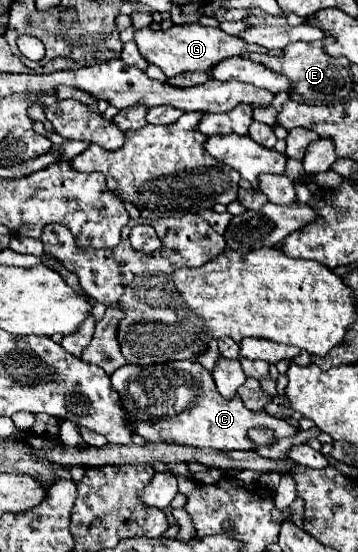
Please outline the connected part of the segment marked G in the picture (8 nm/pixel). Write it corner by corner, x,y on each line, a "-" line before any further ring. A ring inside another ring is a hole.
198,22
194,24
174,24
170,30
162,32
152,32
150,28
138,30
134,36
138,50
146,56
146,60
150,64
156,64
162,68
162,72
172,78
184,72
206,72
210,74
212,68
232,56
244,56
250,54
248,44
240,38
240,36
230,36
226,32
222,32
220,28
208,28
202,26

